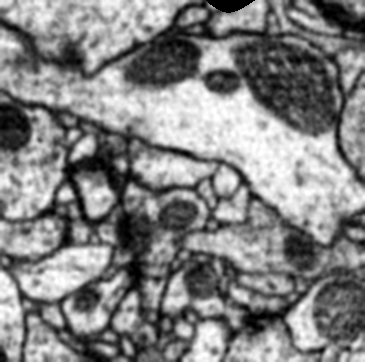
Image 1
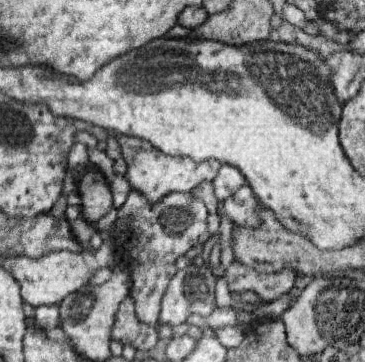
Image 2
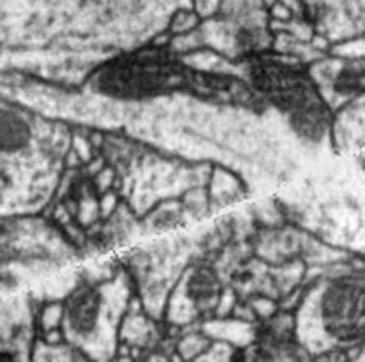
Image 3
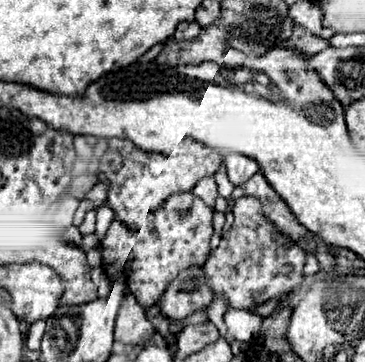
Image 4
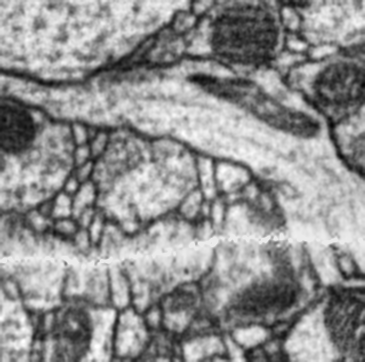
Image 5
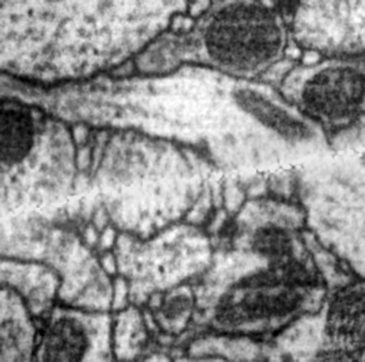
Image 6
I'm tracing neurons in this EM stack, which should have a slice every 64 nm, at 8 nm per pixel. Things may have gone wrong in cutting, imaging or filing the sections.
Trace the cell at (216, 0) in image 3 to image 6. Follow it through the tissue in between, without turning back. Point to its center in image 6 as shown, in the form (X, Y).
(200, 1)

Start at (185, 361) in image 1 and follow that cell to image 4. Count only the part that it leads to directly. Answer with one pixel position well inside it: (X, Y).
(218, 355)

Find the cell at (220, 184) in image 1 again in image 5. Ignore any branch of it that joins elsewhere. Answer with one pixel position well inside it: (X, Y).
(229, 177)

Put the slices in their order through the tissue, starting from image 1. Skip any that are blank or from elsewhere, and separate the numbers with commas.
1, 2, 3, 4, 5, 6

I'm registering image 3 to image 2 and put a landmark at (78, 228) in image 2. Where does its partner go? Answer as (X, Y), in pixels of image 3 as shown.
(70, 232)

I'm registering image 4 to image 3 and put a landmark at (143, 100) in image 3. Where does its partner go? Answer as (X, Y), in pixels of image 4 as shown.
(146, 107)

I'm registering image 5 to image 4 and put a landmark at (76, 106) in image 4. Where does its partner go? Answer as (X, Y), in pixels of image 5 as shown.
(74, 96)

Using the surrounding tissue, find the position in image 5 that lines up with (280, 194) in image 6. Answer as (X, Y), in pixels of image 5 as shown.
(266, 198)

